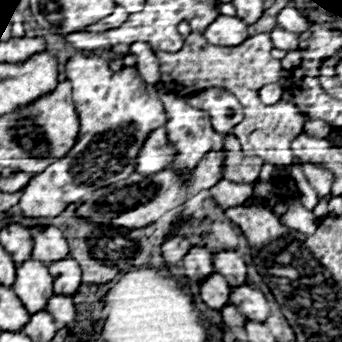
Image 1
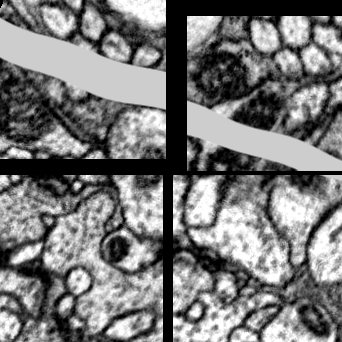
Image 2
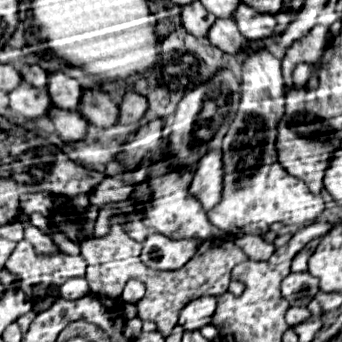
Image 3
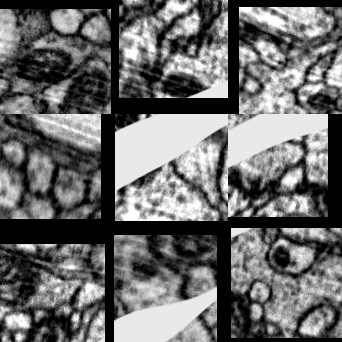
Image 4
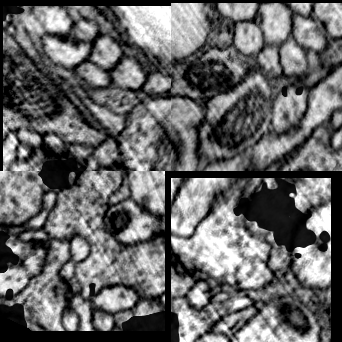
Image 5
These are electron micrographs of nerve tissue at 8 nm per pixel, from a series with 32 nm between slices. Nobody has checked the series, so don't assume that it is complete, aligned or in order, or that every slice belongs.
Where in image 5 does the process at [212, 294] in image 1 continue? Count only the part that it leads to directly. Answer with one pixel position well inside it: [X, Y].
[107, 54]

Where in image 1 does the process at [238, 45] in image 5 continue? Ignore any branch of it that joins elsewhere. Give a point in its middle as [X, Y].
[66, 278]

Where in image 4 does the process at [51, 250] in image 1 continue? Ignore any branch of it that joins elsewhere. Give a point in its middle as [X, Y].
[97, 28]

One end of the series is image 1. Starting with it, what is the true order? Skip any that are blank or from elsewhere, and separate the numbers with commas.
1, 3, 4, 2, 5

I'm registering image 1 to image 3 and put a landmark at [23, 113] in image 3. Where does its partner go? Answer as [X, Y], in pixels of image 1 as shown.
[263, 301]

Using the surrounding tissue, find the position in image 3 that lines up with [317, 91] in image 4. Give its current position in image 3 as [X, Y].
[298, 282]

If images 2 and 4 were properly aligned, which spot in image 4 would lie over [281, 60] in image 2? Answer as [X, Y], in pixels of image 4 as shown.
[87, 28]

